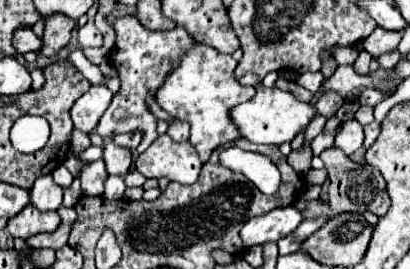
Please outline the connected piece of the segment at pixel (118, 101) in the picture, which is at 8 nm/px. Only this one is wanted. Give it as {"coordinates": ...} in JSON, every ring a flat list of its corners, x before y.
{"coordinates":[[120,17,114,19,114,29,116,29,116,45,110,51,110,63,118,69,122,89,120,93,114,95,110,107,102,115,96,133,128,133,128,131,140,131,142,133,142,143,138,145,138,151,144,153,154,139,158,137,156,133,156,119,148,111,146,105,146,95,156,93,156,89,164,83,164,77,176,67,176,61,186,53,186,49,194,47,196,41,184,33,184,29,176,27,172,31,148,31,140,25,136,17]]}

